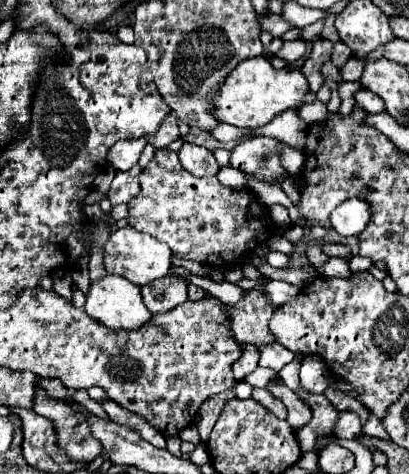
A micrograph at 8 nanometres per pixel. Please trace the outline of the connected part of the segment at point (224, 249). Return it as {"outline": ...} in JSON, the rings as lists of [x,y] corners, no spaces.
{"outline":[[[156,150],[154,160],[140,174],[142,192],[128,202],[128,226],[166,242],[176,258],[214,266],[240,266],[248,252],[248,242],[256,242],[262,234],[272,234],[268,210],[250,188],[234,190],[222,186],[216,176],[198,178],[180,166],[176,152]]]}

